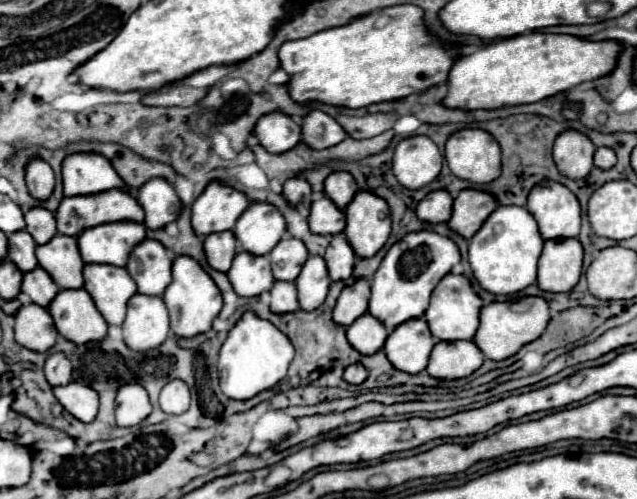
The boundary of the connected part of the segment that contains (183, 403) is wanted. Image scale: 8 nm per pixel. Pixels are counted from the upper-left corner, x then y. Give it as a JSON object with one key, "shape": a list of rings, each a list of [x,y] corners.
{"shape":[[[171,380],[165,384],[159,396],[159,406],[167,414],[183,414],[189,408],[189,388],[183,380]]]}

